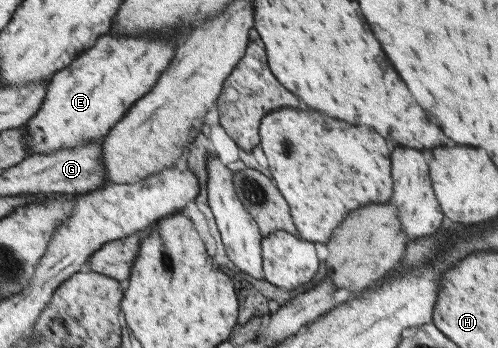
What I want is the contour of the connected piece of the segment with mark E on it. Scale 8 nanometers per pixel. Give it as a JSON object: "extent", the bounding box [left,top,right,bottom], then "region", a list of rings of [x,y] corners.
{"extent":[26,33,177,154],"region":[[[107,33],[99,38],[95,47],[88,49],[80,55],[69,67],[62,68],[48,83],[48,94],[43,102],[42,109],[27,122],[26,143],[29,154],[52,153],[60,149],[72,149],[81,147],[96,139],[103,140],[110,131],[125,117],[139,100],[143,99],[159,81],[159,78],[167,71],[173,57],[173,47],[177,43],[175,39],[137,39],[120,33]]]}

